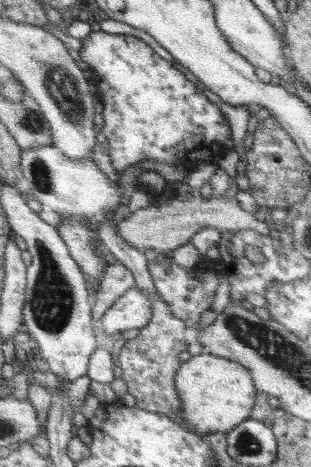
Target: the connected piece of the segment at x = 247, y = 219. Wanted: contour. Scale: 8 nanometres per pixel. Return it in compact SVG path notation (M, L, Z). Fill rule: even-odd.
M189 191L188 199L172 197L168 201L153 202L151 206L132 212L130 217L117 223L120 237L133 248L145 251L169 252L191 241L191 237L205 227L215 227L222 232L237 232L241 229L255 229L262 235L269 235L271 225L258 220L252 212L240 208L237 197L210 196L202 198L200 191Z

